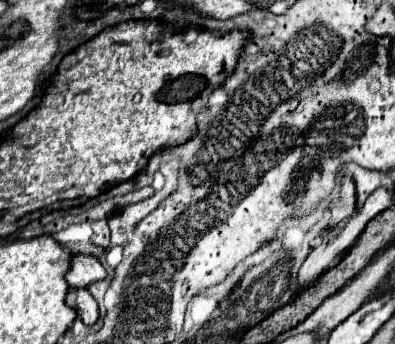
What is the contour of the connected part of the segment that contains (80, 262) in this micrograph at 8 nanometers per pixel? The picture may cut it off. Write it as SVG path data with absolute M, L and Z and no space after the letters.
M73 253L71 255L71 267L65 275L69 287L83 289L93 281L103 279L107 273L103 265L93 257L93 255L83 255L83 253Z

